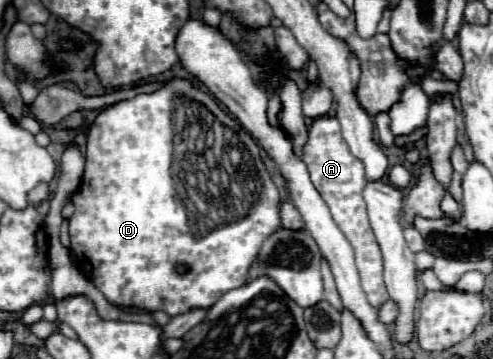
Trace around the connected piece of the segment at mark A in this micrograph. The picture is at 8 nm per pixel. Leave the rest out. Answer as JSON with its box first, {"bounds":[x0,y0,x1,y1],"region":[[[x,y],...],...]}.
{"bounds":[301,115,389,307],"region":[[[323,115],[323,117],[313,119],[313,123],[309,125],[309,137],[307,137],[307,143],[303,145],[301,159],[305,161],[305,165],[311,173],[313,185],[317,187],[317,191],[329,205],[333,221],[337,223],[337,227],[343,231],[343,235],[353,245],[355,265],[357,265],[357,271],[361,277],[361,287],[367,295],[367,301],[373,307],[383,305],[389,299],[387,289],[383,285],[383,257],[381,257],[379,243],[373,235],[373,229],[369,225],[367,207],[365,207],[365,201],[361,195],[361,191],[367,183],[365,169],[363,169],[363,163],[349,153],[349,147],[341,137],[341,127],[339,127],[337,117]]]}

